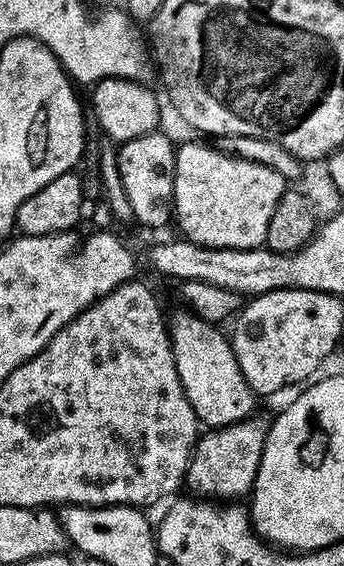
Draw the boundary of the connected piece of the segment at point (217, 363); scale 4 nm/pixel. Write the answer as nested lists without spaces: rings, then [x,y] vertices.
[[[182,309],[169,319],[169,334],[171,336],[171,352],[173,361],[177,365],[177,377],[181,377],[181,385],[189,405],[193,405],[195,418],[199,420],[204,428],[214,429],[217,427],[228,427],[239,423],[242,419],[252,418],[257,402],[257,396],[245,381],[241,373],[241,365],[237,365],[237,357],[231,348],[231,340],[226,334],[218,331],[214,322],[203,319],[190,310]]]

